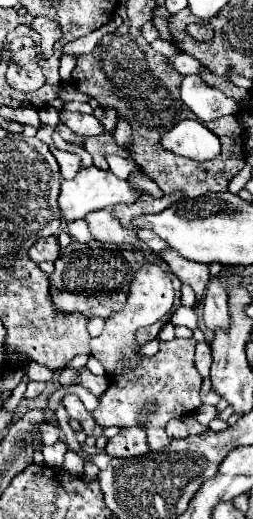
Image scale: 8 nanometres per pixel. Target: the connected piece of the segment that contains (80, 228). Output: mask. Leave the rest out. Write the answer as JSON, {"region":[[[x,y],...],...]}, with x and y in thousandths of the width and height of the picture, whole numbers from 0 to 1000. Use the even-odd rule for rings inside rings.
{"region":[[[308,422],[308,426],[292,426],[285,434],[269,430],[269,445],[277,445],[277,453],[285,453],[308,468],[356,468],[356,464],[372,464],[372,461],[364,461],[364,449],[348,445],[348,434],[340,434],[332,422]]]}

